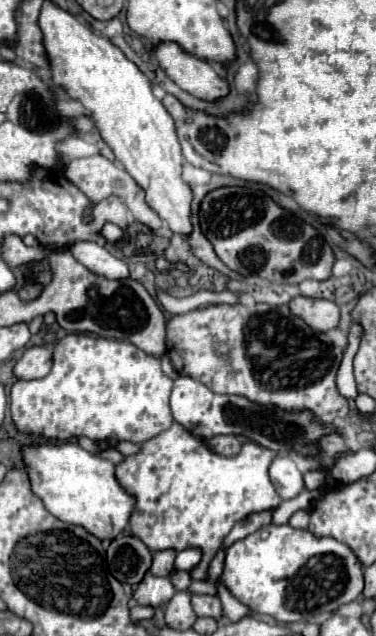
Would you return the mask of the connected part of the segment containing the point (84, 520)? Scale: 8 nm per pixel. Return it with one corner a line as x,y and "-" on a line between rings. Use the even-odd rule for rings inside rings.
73,442
25,446
23,454
31,488
55,518
87,528
87,532
99,540
113,540
129,526
131,512
135,510
135,496
131,496
115,478
113,462
95,456

